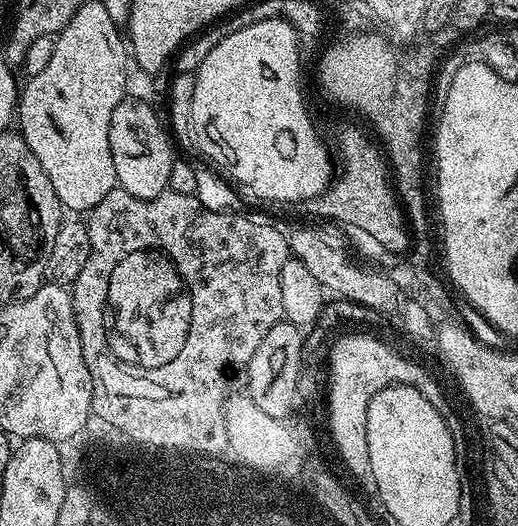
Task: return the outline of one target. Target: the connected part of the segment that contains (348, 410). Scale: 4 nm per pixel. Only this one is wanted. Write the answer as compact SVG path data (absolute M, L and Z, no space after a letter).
M352 337L352 340L341 341L335 353L335 384L332 393L332 425L336 440L340 442L344 460L349 461L352 472L360 481L372 485L374 471L370 467L370 447L366 443L366 411L370 407L370 399L387 385L395 385L401 379L403 384L414 387L430 399L435 409L447 410L448 401L440 390L440 385L419 365L411 361L410 356L403 353L391 353L384 345L376 344L365 337Z

